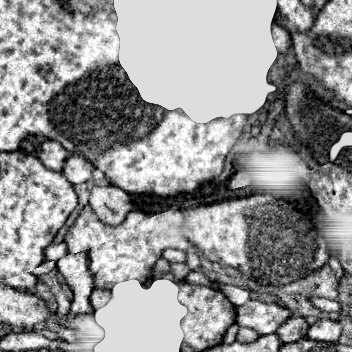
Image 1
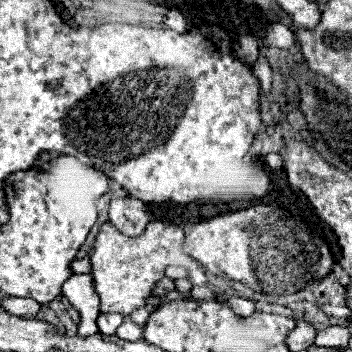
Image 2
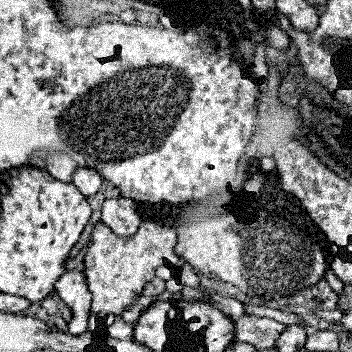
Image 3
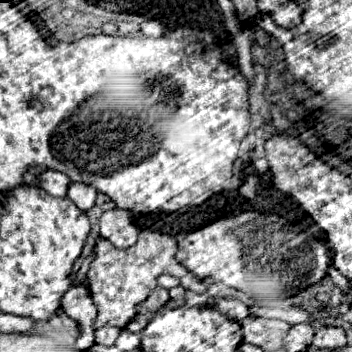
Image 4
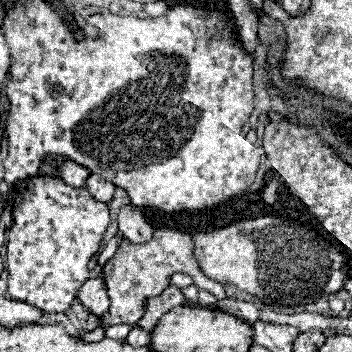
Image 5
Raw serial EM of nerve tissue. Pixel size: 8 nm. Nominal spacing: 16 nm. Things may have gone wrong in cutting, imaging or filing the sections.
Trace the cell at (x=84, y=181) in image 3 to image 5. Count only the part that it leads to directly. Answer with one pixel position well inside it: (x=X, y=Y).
(x=103, y=190)

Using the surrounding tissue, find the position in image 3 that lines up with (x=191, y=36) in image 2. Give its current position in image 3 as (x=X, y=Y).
(x=189, y=37)

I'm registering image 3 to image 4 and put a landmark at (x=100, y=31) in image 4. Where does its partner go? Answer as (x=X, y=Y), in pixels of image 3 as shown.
(x=117, y=18)

